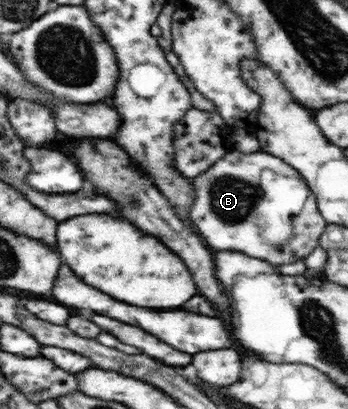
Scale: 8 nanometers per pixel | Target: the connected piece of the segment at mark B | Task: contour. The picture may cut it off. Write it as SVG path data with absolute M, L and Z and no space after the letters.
M230 148L222 158L210 166L198 177L191 178L195 186L196 205L192 205L192 227L200 229L200 235L214 249L226 251L242 251L250 257L258 257L276 267L287 266L298 260L304 260L319 247L326 220L316 209L314 197L310 197L310 189L306 181L288 162L275 154L258 150L242 153Z

